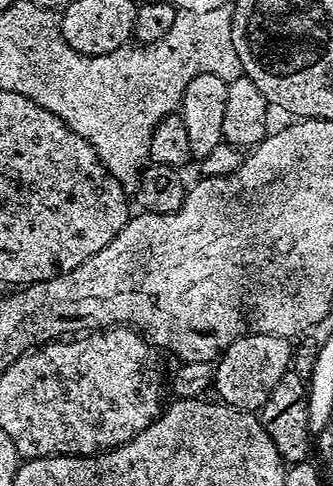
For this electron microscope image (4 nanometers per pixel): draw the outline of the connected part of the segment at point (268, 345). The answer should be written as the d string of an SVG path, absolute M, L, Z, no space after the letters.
M245 334L241 338L233 340L233 344L229 344L229 348L224 350L214 363L215 381L213 390L214 393L219 393L218 401L244 412L255 412L262 408L269 392L273 392L273 388L277 388L281 376L289 373L290 366L287 365L291 362L291 345L292 343L288 339L272 334Z

